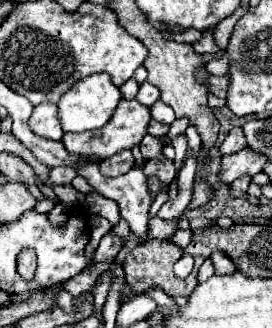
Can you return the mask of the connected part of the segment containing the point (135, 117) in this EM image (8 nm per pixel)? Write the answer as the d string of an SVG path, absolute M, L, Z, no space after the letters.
M135 98L133 100L121 100L113 118L99 130L95 132L65 132L63 134L63 146L67 152L77 152L79 156L85 156L85 158L97 158L97 160L103 160L103 158L109 158L113 156L115 152L123 150L123 148L133 148L135 144L139 144L143 140L143 136L147 134L147 124L151 120L151 114L149 114L149 108L147 106L141 106Z

